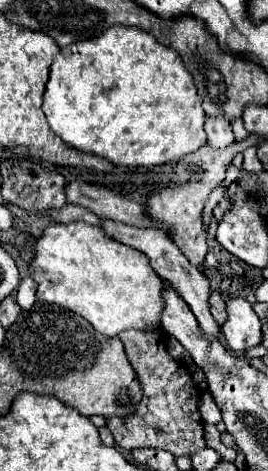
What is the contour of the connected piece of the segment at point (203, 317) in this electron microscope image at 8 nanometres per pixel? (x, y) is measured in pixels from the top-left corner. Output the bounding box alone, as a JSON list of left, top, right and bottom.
[100,219,220,337]

